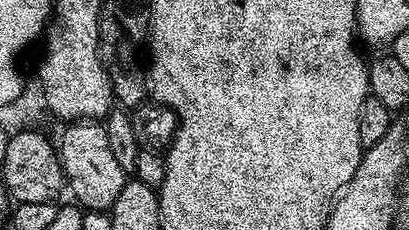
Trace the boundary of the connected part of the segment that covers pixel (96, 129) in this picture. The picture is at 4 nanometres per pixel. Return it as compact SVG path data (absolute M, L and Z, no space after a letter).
M73 121L59 139L61 168L65 170L68 190L85 211L108 212L113 206L115 197L119 197L119 189L127 182L127 173L119 161L115 161L115 153L111 153L111 145L107 141L104 126L97 121Z

